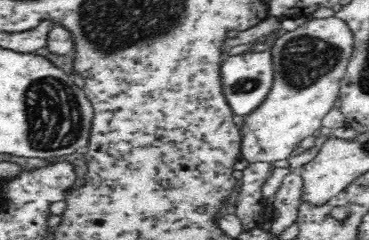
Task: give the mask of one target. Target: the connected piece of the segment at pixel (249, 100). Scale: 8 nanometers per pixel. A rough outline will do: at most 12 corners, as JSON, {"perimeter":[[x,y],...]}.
{"perimeter":[[270,51],[223,61],[224,94],[235,115],[267,99],[275,68]]}

